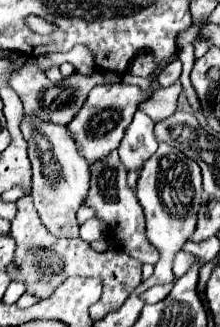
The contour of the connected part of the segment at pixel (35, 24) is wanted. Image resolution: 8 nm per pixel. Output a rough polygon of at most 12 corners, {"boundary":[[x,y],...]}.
{"boundary":[[28,17],[28,26],[39,34],[50,34],[54,25],[40,17]]}

